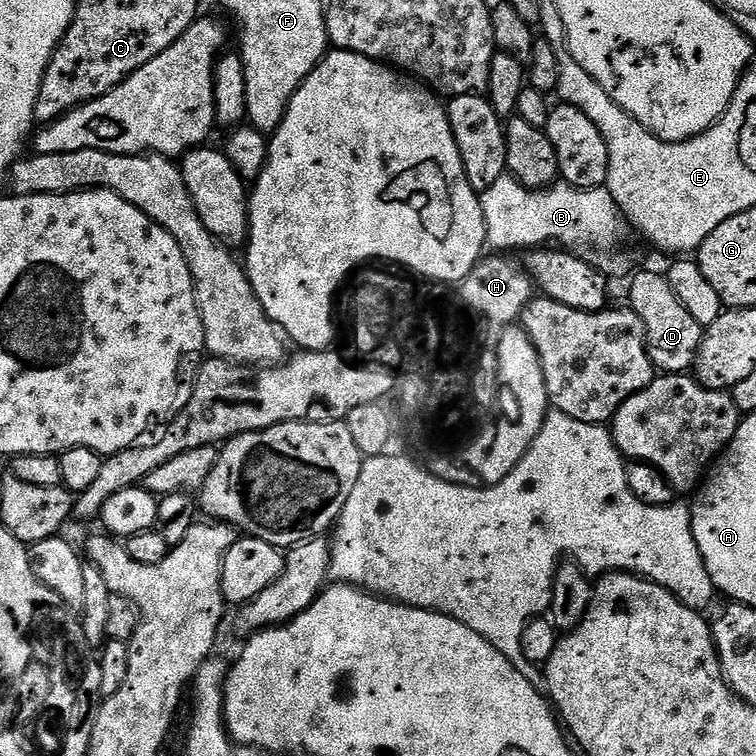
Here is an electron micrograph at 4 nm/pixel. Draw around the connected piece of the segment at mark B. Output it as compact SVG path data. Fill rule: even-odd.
M505 174L490 186L490 190L479 193L482 214L486 222L487 247L500 254L515 253L515 248L532 250L537 246L559 246L574 256L581 256L587 264L593 264L605 277L620 276L628 268L628 256L620 249L624 235L630 232L630 225L624 219L618 202L609 194L607 187L575 188L563 182L549 188L527 188L510 174Z

